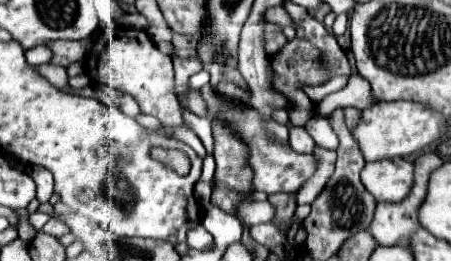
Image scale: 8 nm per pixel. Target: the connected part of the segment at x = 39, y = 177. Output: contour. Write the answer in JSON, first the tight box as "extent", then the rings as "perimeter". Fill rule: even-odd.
{"extent":[25,165,53,203],"perimeter":[[[27,165],[25,171],[31,175],[31,179],[37,185],[39,203],[47,203],[51,199],[51,195],[53,195],[53,177],[51,177],[51,173],[47,169],[43,169],[43,167],[37,167],[37,165],[35,167]]]}

